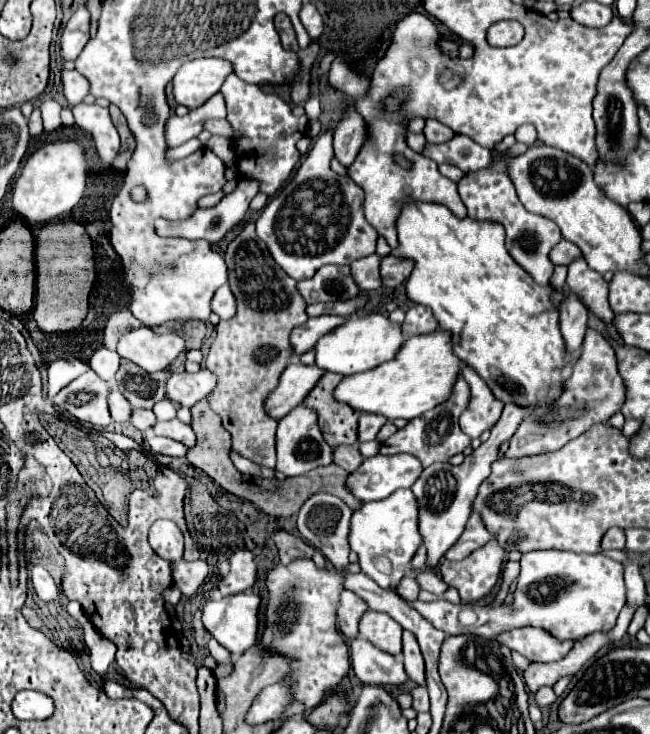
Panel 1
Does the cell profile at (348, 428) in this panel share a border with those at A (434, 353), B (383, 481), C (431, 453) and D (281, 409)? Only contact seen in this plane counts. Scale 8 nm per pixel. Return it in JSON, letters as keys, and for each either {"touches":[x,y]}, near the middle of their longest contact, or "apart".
{"A":{"touches":[343,402]},"B":"apart","C":"apart","D":{"touches":[313,388]}}

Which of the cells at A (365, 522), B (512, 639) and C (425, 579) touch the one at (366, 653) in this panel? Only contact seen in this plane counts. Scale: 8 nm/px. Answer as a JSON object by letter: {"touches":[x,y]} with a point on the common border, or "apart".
{"A":"apart","B":"apart","C":"apart"}

